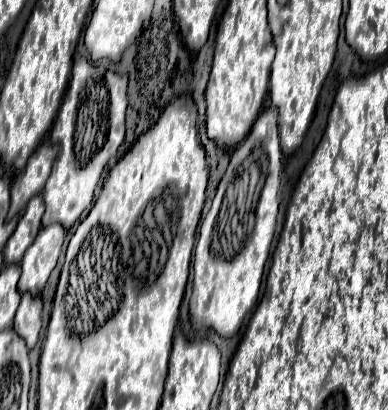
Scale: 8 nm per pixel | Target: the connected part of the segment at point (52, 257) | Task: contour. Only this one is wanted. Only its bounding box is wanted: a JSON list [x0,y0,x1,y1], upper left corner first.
[18,224,66,296]

